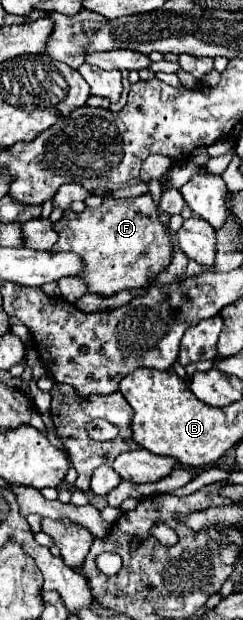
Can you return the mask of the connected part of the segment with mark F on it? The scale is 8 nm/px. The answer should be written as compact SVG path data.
M151 194L137 198L103 198L101 208L85 208L81 214L71 210L55 224L59 240L53 250L71 250L85 262L81 278L87 280L91 294L113 296L119 290L145 288L171 264L171 242L167 228L159 222Z

